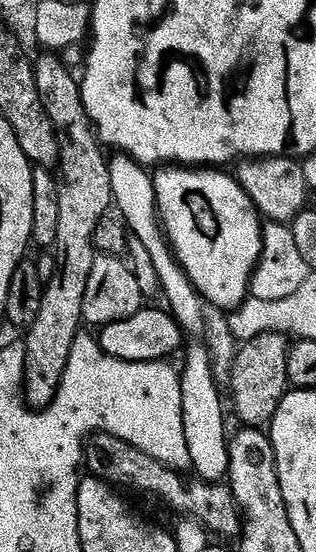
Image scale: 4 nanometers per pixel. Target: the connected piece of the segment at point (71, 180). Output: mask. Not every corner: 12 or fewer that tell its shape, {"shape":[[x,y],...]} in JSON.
{"shape":[[33,62],[60,143],[58,266],[25,330],[22,395],[56,399],[84,322],[110,162],[77,76]]}

